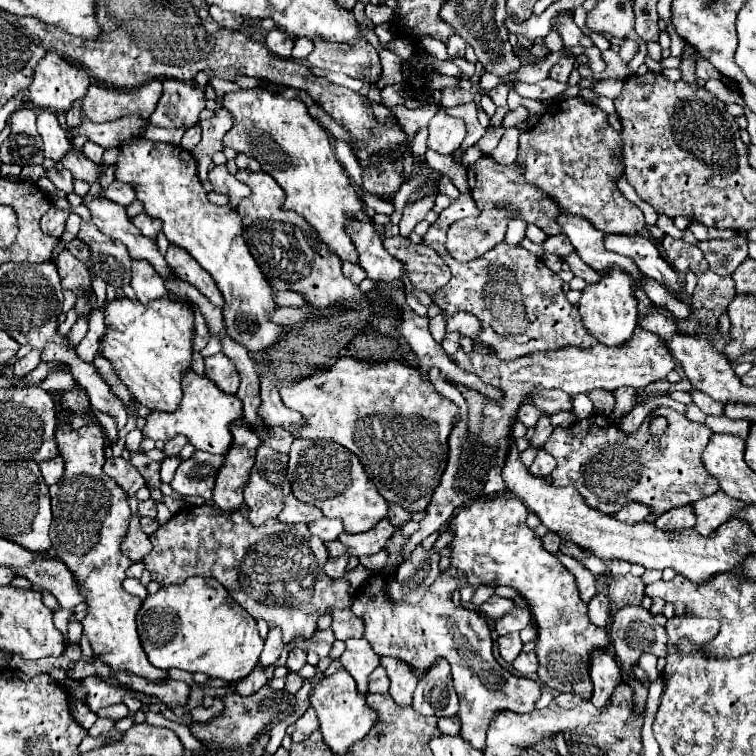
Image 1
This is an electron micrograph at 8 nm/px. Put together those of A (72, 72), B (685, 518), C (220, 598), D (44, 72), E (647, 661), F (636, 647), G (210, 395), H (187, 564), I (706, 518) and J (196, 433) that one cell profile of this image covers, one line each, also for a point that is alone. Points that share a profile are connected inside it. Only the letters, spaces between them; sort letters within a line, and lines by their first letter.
A D
B
C
E
F
G J
H
I

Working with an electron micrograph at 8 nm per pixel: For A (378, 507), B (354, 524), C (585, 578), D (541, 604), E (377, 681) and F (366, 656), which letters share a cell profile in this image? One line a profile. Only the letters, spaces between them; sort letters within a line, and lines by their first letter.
A B
C
D
E
F

